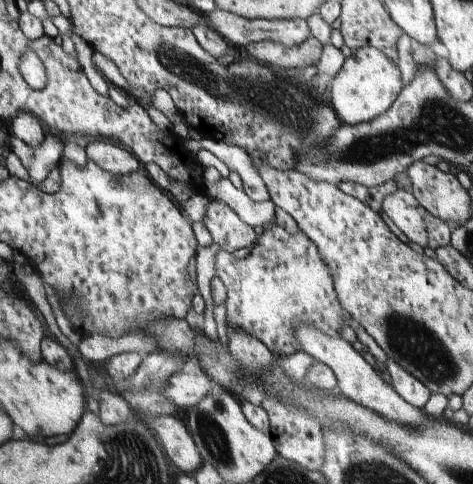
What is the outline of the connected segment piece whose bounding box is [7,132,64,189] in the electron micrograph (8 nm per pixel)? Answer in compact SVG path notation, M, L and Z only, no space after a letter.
M46 132L40 146L30 146L16 136L9 136L7 139L8 149L18 156L28 171L29 182L37 189L40 189L40 184L48 178L48 174L56 169L60 160L64 158L64 144L60 140L60 136L52 132Z

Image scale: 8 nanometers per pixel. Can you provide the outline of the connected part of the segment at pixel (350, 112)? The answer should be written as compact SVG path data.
M362 46L346 58L340 72L331 80L326 101L334 108L342 124L356 125L370 122L372 118L387 112L402 90L398 62L374 46Z

